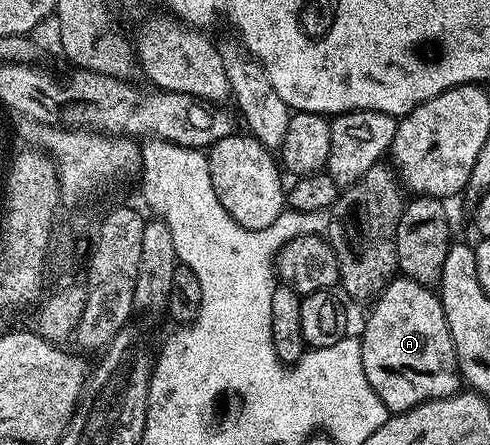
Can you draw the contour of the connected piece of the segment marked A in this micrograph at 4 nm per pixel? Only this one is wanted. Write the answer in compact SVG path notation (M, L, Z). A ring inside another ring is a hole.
M396 277L377 296L373 306L367 315L367 328L359 339L361 365L373 393L381 397L388 412L412 411L422 403L460 394L459 362L438 294L417 281Z

